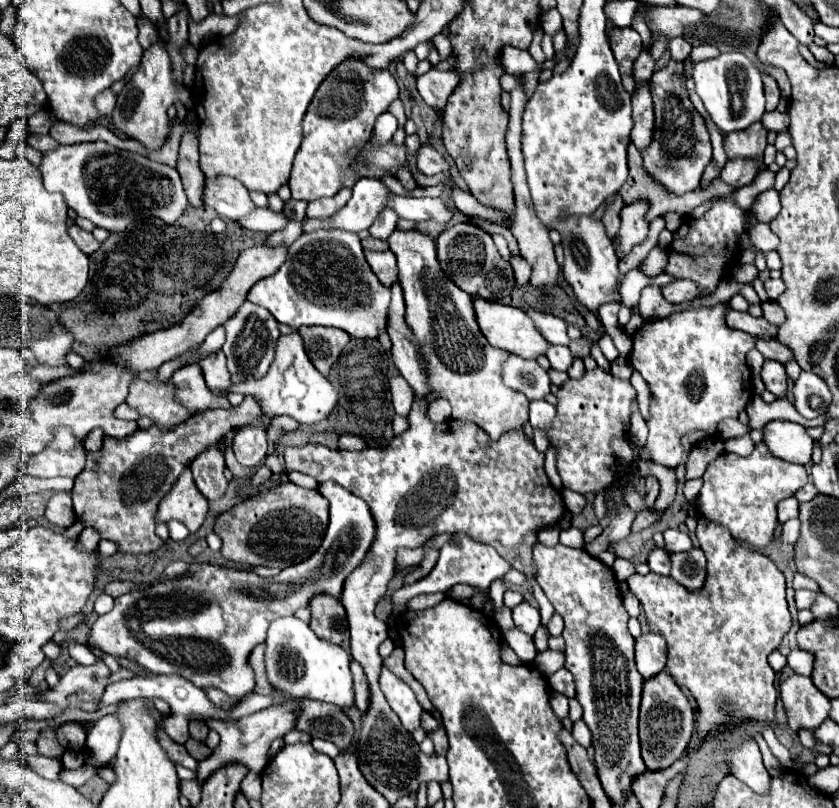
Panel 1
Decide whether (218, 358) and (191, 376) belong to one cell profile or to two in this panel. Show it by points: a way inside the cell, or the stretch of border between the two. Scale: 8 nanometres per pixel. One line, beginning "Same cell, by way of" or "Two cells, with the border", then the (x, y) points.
Two cells, with the border (199, 363), (209, 391), (215, 397), (227, 397)

